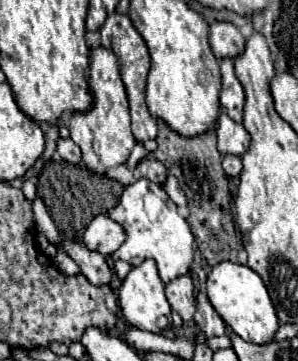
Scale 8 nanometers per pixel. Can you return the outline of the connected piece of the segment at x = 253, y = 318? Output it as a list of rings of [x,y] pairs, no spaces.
[[[221,261],[219,265],[213,267],[213,271],[207,277],[207,297],[215,311],[223,317],[223,321],[245,341],[257,345],[267,345],[273,341],[279,329],[279,317],[275,305],[271,303],[265,283],[253,269],[241,263]]]

